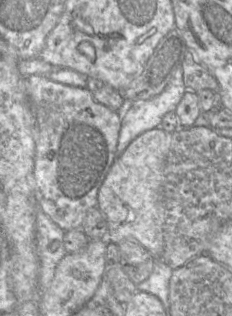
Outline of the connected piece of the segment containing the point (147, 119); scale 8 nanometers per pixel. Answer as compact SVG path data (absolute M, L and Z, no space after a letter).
M179 67L161 94L150 100L133 102L121 117L115 156L120 156L128 145L142 133L159 128L163 116L175 111L185 91L183 72Z

